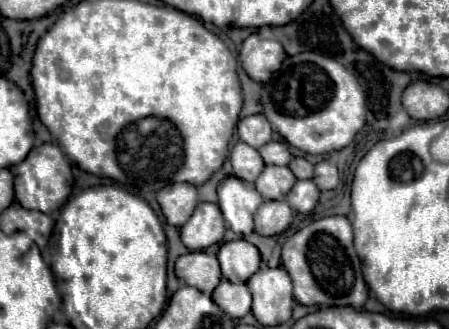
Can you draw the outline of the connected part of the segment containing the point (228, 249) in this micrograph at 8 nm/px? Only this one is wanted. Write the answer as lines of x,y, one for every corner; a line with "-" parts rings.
246,240
224,242
218,252
222,276
230,282
246,282
260,266
260,252

